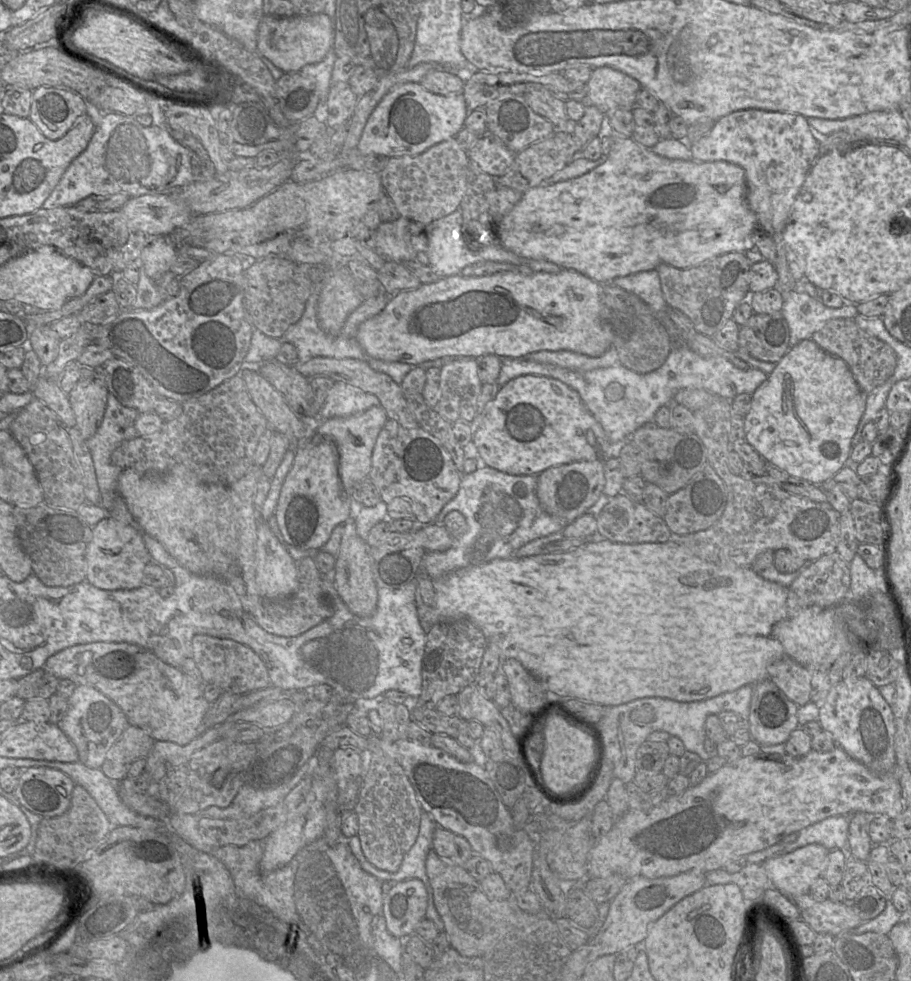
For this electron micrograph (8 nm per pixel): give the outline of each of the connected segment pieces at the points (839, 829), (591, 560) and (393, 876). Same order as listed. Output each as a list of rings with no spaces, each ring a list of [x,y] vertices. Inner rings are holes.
[[[850,815],[827,817],[811,824],[797,833],[797,838],[788,844],[782,854],[787,854],[808,844],[820,844],[829,851],[846,850]]]
[[[480,465],[478,469],[468,475],[462,475],[461,483],[459,490],[454,498],[452,498],[448,503],[444,505],[441,512],[439,513],[438,517],[435,520],[435,523],[443,524],[446,515],[451,511],[459,511],[461,514],[465,516],[467,521],[467,530],[466,532],[459,538],[456,538],[454,544],[446,551],[442,552],[426,552],[423,559],[420,563],[420,572],[426,573],[432,580],[434,580],[434,591],[435,591],[435,603],[436,609],[439,616],[439,621],[444,622],[453,622],[460,619],[469,619],[472,621],[485,635],[487,640],[487,646],[495,647],[498,654],[500,655],[502,660],[505,659],[515,659],[519,661],[530,673],[532,673],[550,692],[552,700],[559,700],[564,702],[564,700],[569,699],[579,699],[584,701],[590,701],[604,707],[610,708],[622,704],[626,704],[628,702],[647,698],[647,697],[660,697],[666,698],[670,700],[674,700],[677,702],[683,703],[690,703],[690,702],[698,702],[704,701],[718,695],[721,695],[726,692],[732,692],[744,685],[748,684],[755,684],[765,678],[767,678],[767,669],[770,664],[773,662],[788,657],[792,658],[795,661],[807,666],[807,667],[819,667],[829,656],[838,656],[843,652],[868,652],[876,651],[877,649],[869,650],[863,646],[861,640],[866,640],[869,638],[868,632],[872,630],[875,626],[874,621],[868,618],[868,614],[864,613],[868,609],[868,601],[863,600],[854,604],[852,602],[845,601],[840,605],[829,607],[829,608],[800,608],[800,607],[792,607],[791,605],[791,594],[789,591],[789,587],[784,587],[778,583],[767,581],[762,579],[756,572],[754,572],[751,568],[722,568],[719,565],[708,563],[703,561],[696,556],[692,555],[689,550],[686,548],[678,545],[676,542],[669,541],[665,543],[641,543],[641,544],[623,544],[623,543],[613,543],[605,539],[595,538],[589,539],[586,543],[582,546],[572,549],[567,552],[552,552],[552,553],[544,553],[540,555],[535,555],[531,557],[525,558],[515,558],[513,557],[514,553],[520,549],[522,546],[526,545],[527,543],[536,540],[538,538],[548,536],[550,534],[561,532],[563,528],[567,525],[565,522],[561,521],[560,519],[551,516],[550,514],[546,513],[539,502],[537,496],[537,477],[534,475],[511,475],[489,466]]]
[[[422,811],[417,839],[410,850],[405,854],[399,868],[394,872],[377,869],[369,863],[363,854],[360,840],[357,836],[345,840],[347,841],[353,855],[359,861],[361,867],[381,882],[391,880],[402,882],[409,879],[420,880],[424,884],[428,894],[428,905],[425,919],[432,921],[437,930],[442,932],[444,931],[444,924],[435,908],[433,891],[427,877],[425,866],[427,855],[432,850],[433,834],[437,827],[438,825],[432,817],[428,813]]]

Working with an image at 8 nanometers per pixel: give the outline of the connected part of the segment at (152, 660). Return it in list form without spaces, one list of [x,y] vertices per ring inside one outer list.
[[[127,642],[77,644],[50,656],[43,668],[59,680],[69,679],[76,685],[97,689],[123,711],[130,725],[143,729],[155,741],[169,741],[185,746],[205,732],[203,719],[212,705],[204,697],[204,684],[208,683],[197,682],[182,669],[163,662],[142,646]]]

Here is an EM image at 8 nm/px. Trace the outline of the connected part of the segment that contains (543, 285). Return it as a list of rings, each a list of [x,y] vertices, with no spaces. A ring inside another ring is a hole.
[[[570,269],[531,275],[508,271],[479,277],[453,275],[391,295],[379,314],[359,325],[356,339],[373,358],[414,367],[440,358],[478,359],[486,354],[494,354],[501,359],[524,358],[542,350],[568,350],[599,357],[613,343],[612,330],[601,319],[601,298],[602,284]]]

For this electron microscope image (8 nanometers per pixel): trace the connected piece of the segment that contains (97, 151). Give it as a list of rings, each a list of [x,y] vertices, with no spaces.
[[[108,113],[99,122],[87,148],[75,158],[62,175],[60,181],[43,203],[43,208],[52,209],[75,206],[92,195],[127,193],[130,198],[147,194],[172,192],[194,181],[191,166],[193,151],[175,140],[166,127],[140,124],[136,117],[119,113]]]

